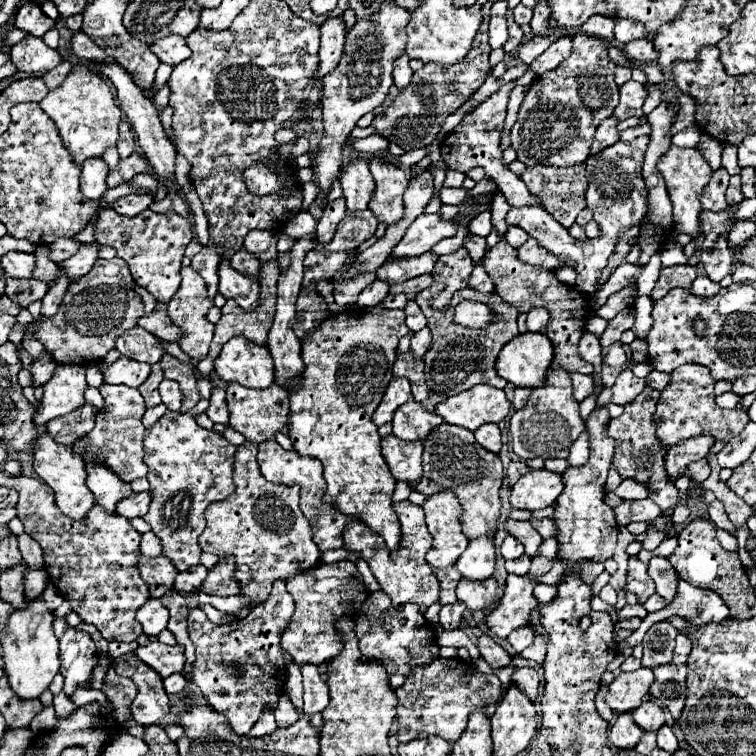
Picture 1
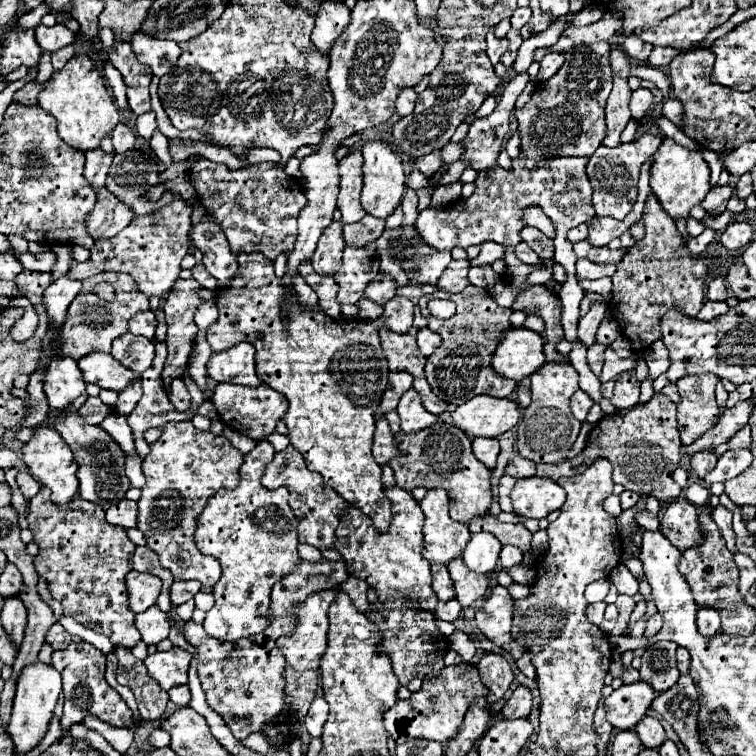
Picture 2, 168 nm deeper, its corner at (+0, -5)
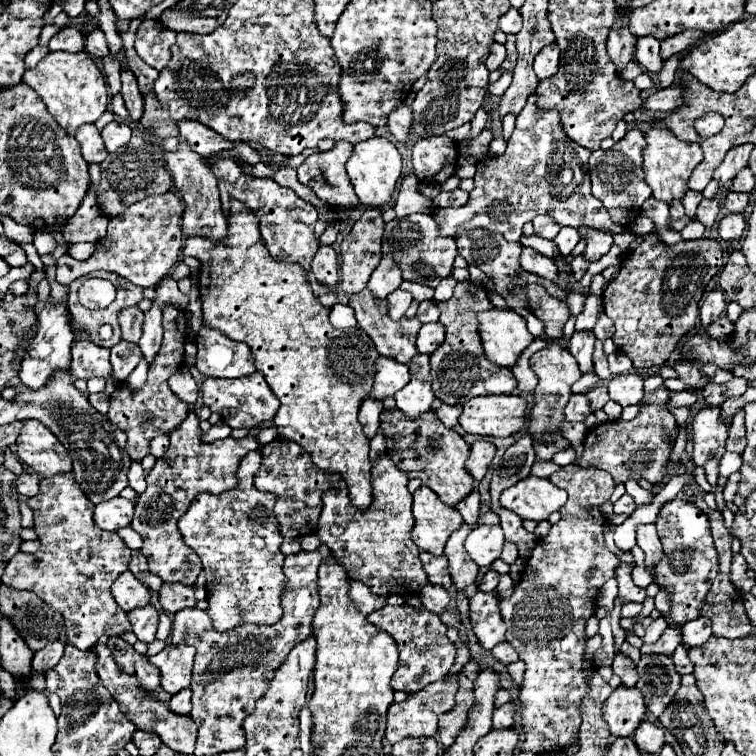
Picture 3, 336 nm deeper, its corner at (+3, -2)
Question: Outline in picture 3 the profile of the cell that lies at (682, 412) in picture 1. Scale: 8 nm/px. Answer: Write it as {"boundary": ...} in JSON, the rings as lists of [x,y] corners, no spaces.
{"boundary":[[[676,361],[674,369],[676,369],[676,373],[680,375],[680,379],[682,379],[686,385],[692,385],[694,389],[700,389],[700,387],[702,387],[704,377],[702,377],[700,369],[698,369],[694,363],[680,363],[680,361]]]}

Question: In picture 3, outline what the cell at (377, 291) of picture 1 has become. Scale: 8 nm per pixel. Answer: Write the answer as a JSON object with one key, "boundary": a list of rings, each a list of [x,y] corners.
{"boundary":[[[382,255],[380,265],[378,265],[378,267],[374,269],[374,273],[370,275],[368,289],[370,289],[376,297],[384,299],[384,297],[388,297],[388,293],[392,293],[394,289],[398,289],[402,281],[404,281],[404,279],[402,279],[402,271],[400,271],[398,263],[396,263],[390,255]]]}

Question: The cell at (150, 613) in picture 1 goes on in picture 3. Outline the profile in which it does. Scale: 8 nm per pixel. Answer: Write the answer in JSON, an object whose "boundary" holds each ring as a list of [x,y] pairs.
{"boundary":[[[146,605],[142,609],[132,609],[128,613],[128,619],[132,623],[134,635],[144,641],[152,643],[156,639],[156,629],[158,629],[158,611],[152,605]]]}

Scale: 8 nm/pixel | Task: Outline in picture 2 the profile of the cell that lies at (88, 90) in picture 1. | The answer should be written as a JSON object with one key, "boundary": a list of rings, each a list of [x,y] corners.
{"boundary":[[[75,56],[63,66],[59,74],[55,74],[53,80],[55,82],[51,82],[39,94],[39,106],[55,116],[59,136],[81,152],[99,148],[103,136],[111,134],[119,124],[119,112],[105,88],[103,76],[95,62],[89,56]]]}

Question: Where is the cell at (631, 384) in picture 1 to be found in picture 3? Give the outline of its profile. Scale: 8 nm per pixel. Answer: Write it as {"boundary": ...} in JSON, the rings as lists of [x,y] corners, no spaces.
{"boundary":[[[636,373],[616,375],[608,381],[608,393],[610,393],[610,399],[620,403],[622,407],[636,405],[644,397],[644,379]]]}

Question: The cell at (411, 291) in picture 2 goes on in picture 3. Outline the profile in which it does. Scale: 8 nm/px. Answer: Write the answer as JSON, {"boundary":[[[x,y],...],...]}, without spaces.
{"boundary":[[[402,281],[402,285],[400,285],[400,287],[402,287],[402,289],[406,289],[406,291],[410,291],[410,293],[412,293],[412,297],[414,297],[416,301],[424,301],[424,299],[432,299],[432,297],[434,297],[434,289],[424,287],[424,285],[418,285],[418,283]]]}

